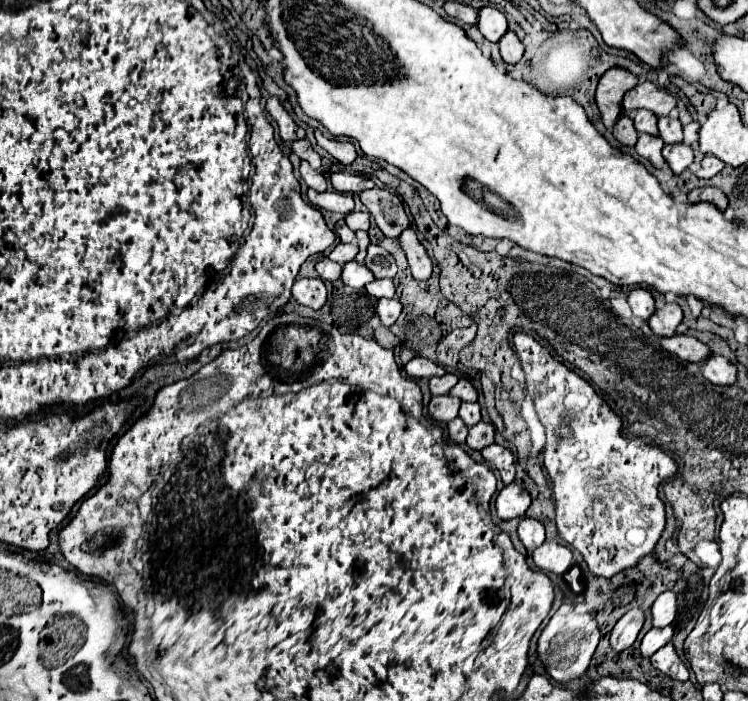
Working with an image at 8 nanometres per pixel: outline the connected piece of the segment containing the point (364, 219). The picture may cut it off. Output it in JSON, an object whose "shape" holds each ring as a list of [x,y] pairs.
{"shape":[[[349,212],[345,216],[345,224],[357,232],[357,230],[367,230],[369,228],[369,214],[367,212]]]}

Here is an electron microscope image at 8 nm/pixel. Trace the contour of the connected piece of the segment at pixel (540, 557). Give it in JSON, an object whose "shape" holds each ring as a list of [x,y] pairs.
{"shape":[[[545,542],[533,552],[533,562],[539,570],[551,574],[563,574],[571,568],[571,550],[557,542]]]}

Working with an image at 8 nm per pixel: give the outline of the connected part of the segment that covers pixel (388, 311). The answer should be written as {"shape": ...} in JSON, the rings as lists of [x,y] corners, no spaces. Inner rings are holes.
{"shape":[[[381,298],[377,304],[377,314],[379,314],[383,326],[391,326],[391,324],[395,324],[395,320],[401,314],[401,302],[397,298],[391,298],[391,300]]]}

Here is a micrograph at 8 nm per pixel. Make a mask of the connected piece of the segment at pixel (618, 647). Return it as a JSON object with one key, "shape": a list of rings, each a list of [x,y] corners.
{"shape":[[[631,608],[625,616],[621,616],[619,622],[615,624],[615,628],[611,630],[611,636],[609,636],[611,648],[615,652],[623,652],[625,648],[629,648],[635,642],[637,634],[643,626],[643,620],[645,620],[645,616],[639,608]]]}

